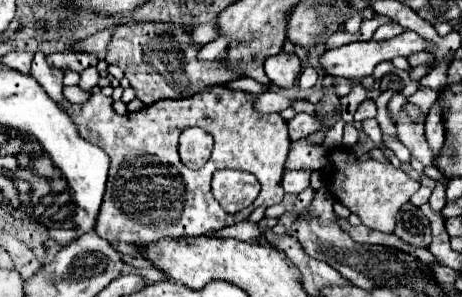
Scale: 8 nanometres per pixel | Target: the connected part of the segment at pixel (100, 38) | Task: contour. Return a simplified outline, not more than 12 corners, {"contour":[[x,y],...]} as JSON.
{"contour":[[102,30],[86,40],[74,42],[72,50],[106,56],[110,30]]}

